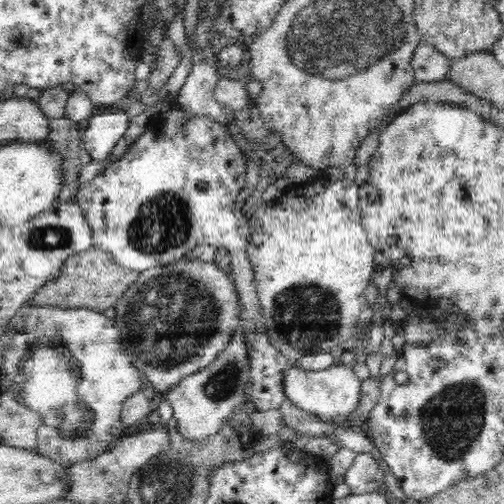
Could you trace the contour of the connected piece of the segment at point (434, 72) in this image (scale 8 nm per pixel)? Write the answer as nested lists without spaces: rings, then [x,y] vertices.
[[[420,42],[414,51],[413,58],[411,60],[411,65],[414,69],[414,83],[429,83],[434,81],[442,81],[446,77],[446,72],[450,70],[451,58],[443,55],[440,51],[437,50],[435,46],[431,44],[426,44]]]

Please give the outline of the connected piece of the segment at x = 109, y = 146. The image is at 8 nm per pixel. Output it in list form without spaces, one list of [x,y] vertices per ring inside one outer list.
[[[122,110],[89,118],[82,142],[92,161],[106,160],[110,156],[118,140],[124,136],[128,123],[129,116]]]

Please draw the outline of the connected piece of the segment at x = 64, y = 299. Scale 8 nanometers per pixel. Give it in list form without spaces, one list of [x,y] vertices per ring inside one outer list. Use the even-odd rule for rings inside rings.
[[[92,247],[90,250],[68,257],[56,278],[42,285],[30,301],[31,304],[38,306],[84,306],[102,312],[106,308],[112,308],[126,290],[138,280],[138,276],[140,273],[118,265],[111,254]]]

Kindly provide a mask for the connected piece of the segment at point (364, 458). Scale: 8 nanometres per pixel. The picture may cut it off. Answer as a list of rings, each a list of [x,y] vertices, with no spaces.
[[[369,452],[357,453],[352,466],[345,472],[345,484],[350,494],[368,494],[380,490],[384,473],[381,472],[378,460]]]

